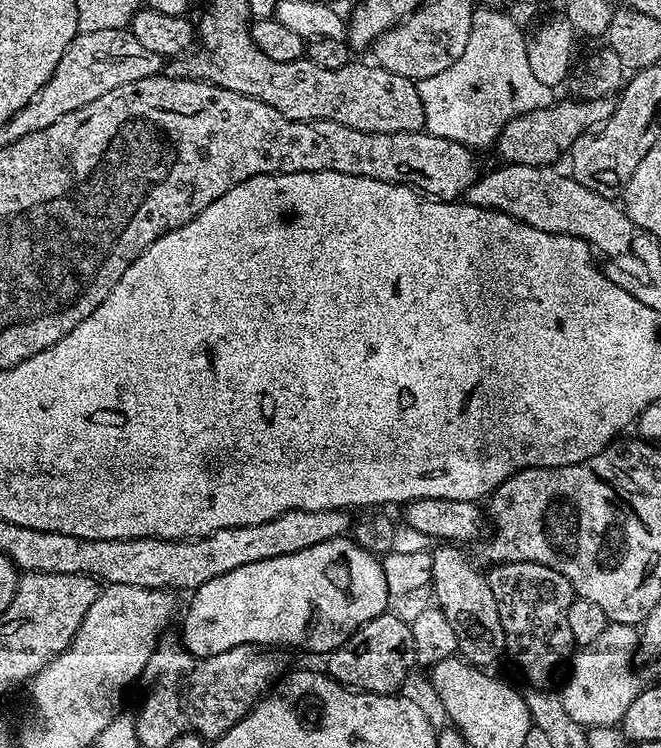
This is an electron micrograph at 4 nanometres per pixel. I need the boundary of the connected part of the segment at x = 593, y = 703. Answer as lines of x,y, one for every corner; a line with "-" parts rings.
609,623
596,641
581,647
571,657
572,673
569,674
564,692
560,696
562,706
566,706
566,714
570,714
574,722
588,728
619,725
630,702
638,698
642,687
639,674
632,669
632,655
637,655
637,652
638,632
630,624

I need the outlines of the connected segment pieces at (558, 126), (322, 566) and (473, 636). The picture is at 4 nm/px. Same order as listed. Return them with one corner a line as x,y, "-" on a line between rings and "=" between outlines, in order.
608,96
595,98
557,99
550,106
515,116
500,132
495,151
500,151
500,160
522,166
552,166
560,155
571,149
573,142
582,134
593,131
607,122
616,109
616,100
=
347,535
339,536
333,540
323,540
318,542
318,546
310,546
306,550
282,554
278,558
266,558
258,562
250,562
246,566
238,566
236,570
230,570
218,578
210,578
210,582
195,588
191,596
192,601
189,602
188,609
184,612
184,640
182,639
182,647
195,656
222,654
239,644
255,644
257,646
286,644
290,648
305,648
308,652
327,654
334,651
338,646
342,646
342,642
346,642
346,638
350,638
350,634
354,634
354,630
358,630
366,622
370,622
370,618
381,616
389,607
388,602
390,603
386,575
383,573
383,566
378,559
377,553
368,551
361,544
357,544
355,539
349,538
=
444,542
431,549
433,572
431,587
436,587
435,603
446,614
450,626
454,626
454,634
458,638
457,653
469,664
492,666
499,656
506,652
502,618
498,614
498,602
494,602
494,590
490,590
490,582
483,571
479,572
468,561
463,547
452,542

